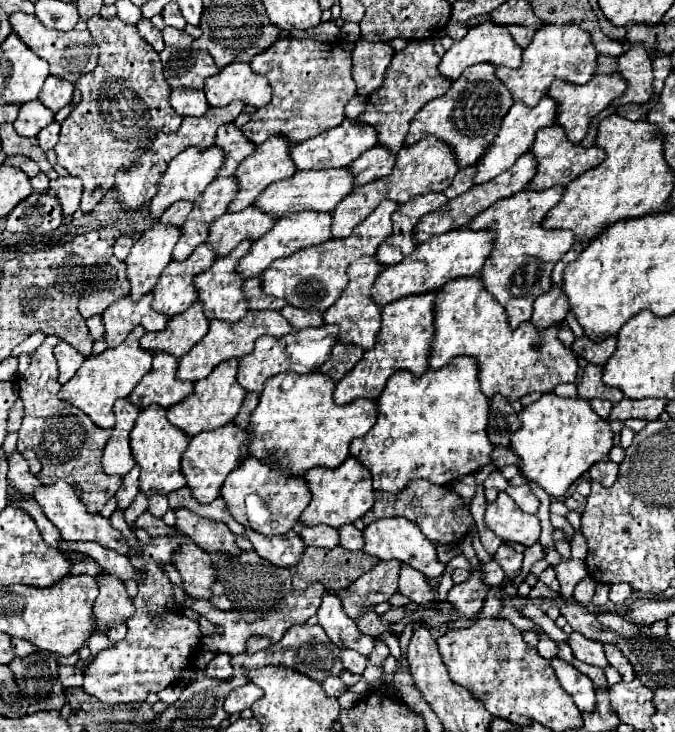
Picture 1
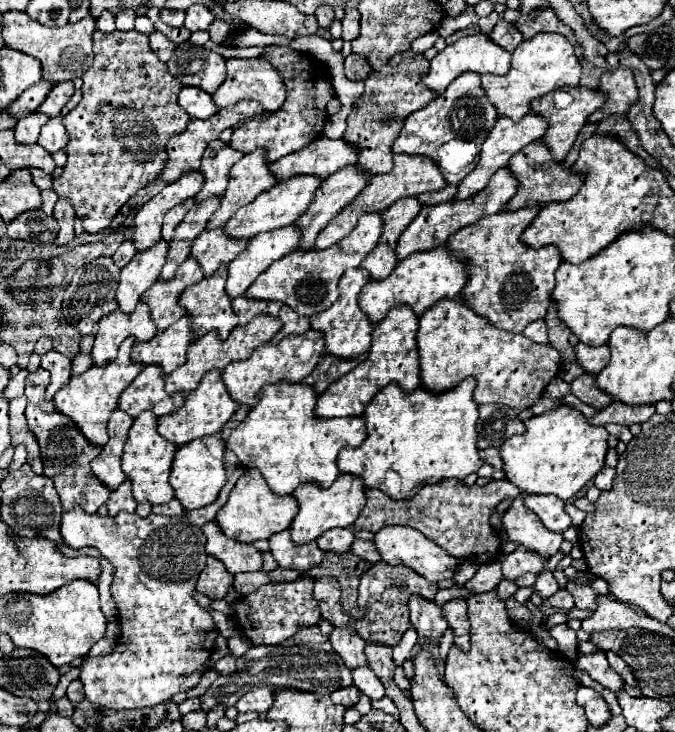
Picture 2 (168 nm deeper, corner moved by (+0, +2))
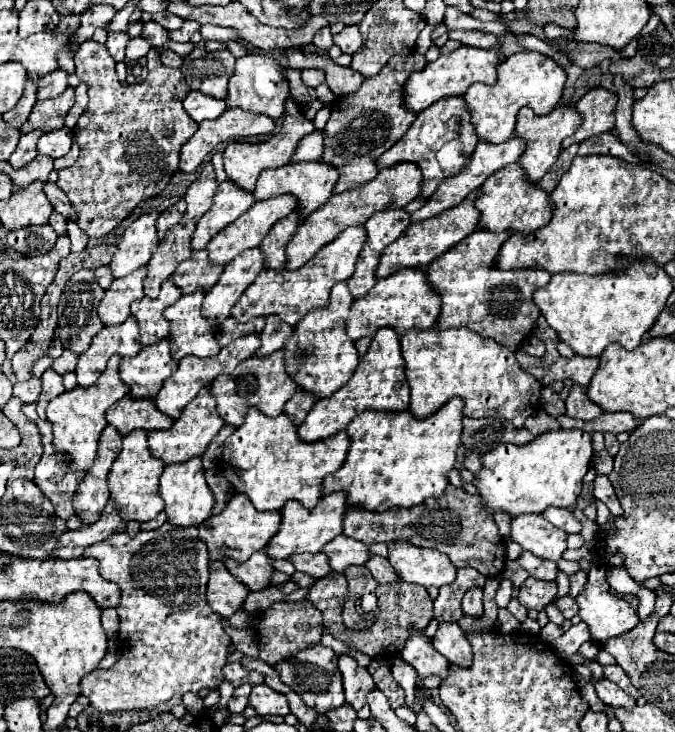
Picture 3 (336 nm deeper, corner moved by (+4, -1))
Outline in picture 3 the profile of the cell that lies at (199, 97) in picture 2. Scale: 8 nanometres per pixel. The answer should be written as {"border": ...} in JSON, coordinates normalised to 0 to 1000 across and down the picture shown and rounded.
{"border":[[[284,123],[284,126],[276,131],[276,137],[273,137],[273,150],[276,150],[279,158],[281,158],[284,164],[290,164],[293,169],[296,169],[299,164],[317,164],[317,161],[323,161],[335,148],[338,148],[338,145],[332,142],[332,137],[320,137],[320,134],[314,134],[314,131],[305,131],[305,128],[290,126],[290,123]]]}

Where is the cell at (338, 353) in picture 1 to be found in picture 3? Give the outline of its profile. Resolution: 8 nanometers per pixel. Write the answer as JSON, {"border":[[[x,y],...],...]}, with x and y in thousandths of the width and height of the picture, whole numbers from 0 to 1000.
{"border":[[[441,533],[421,555],[421,563],[436,574],[436,579],[444,582],[450,577],[453,566],[459,563],[459,557],[465,555],[465,549],[468,549],[468,544],[462,538],[456,538],[453,533]]]}

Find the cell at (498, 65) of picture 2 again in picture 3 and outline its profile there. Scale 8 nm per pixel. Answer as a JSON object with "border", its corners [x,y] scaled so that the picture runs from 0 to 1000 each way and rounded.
{"border":[[[681,63],[679,68],[652,77],[646,85],[637,85],[625,98],[613,98],[599,115],[599,145],[622,156],[637,142],[664,134],[664,131],[684,131],[693,117],[702,112],[714,115],[735,115],[735,93],[738,93],[738,74],[732,68],[711,68],[699,63]]]}

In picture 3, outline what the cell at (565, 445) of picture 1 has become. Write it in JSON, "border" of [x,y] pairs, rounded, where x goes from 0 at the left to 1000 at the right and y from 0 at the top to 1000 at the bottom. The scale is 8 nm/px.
{"border":[[[865,587],[809,590],[803,596],[794,596],[794,601],[785,607],[776,607],[776,609],[738,607],[732,615],[720,617],[714,623],[714,639],[702,650],[699,661],[708,667],[708,675],[717,683],[717,694],[726,702],[750,699],[756,708],[764,708],[767,702],[803,702],[812,691],[844,694],[847,689],[853,689],[862,672],[862,653],[874,639],[877,623],[880,623],[877,596],[871,590]]]}

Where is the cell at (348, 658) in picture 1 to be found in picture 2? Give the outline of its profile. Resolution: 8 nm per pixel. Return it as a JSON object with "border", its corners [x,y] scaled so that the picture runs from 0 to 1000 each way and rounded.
{"border":[[[533,911],[533,914],[521,914],[521,928],[524,936],[545,949],[548,955],[566,955],[569,952],[569,936],[563,933],[563,928],[551,919],[551,914],[545,911]]]}

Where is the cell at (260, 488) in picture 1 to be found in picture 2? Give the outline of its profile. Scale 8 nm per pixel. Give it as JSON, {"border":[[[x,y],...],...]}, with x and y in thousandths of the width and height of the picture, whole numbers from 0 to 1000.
{"border":[[[361,641],[361,649],[350,657],[347,668],[341,671],[335,690],[323,698],[320,714],[338,734],[359,742],[373,742],[379,736],[394,736],[412,725],[427,723],[439,701],[441,701],[441,684],[436,676],[403,673],[403,668],[397,668],[382,641]]]}

